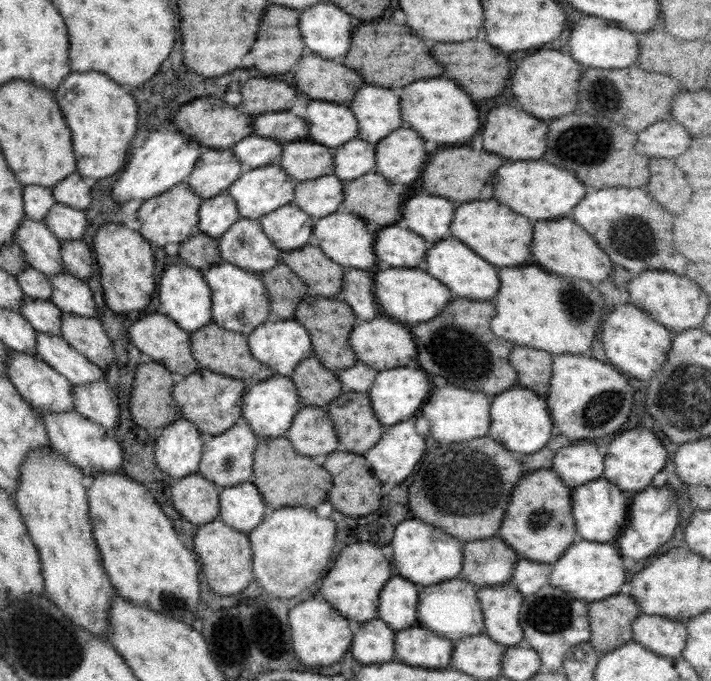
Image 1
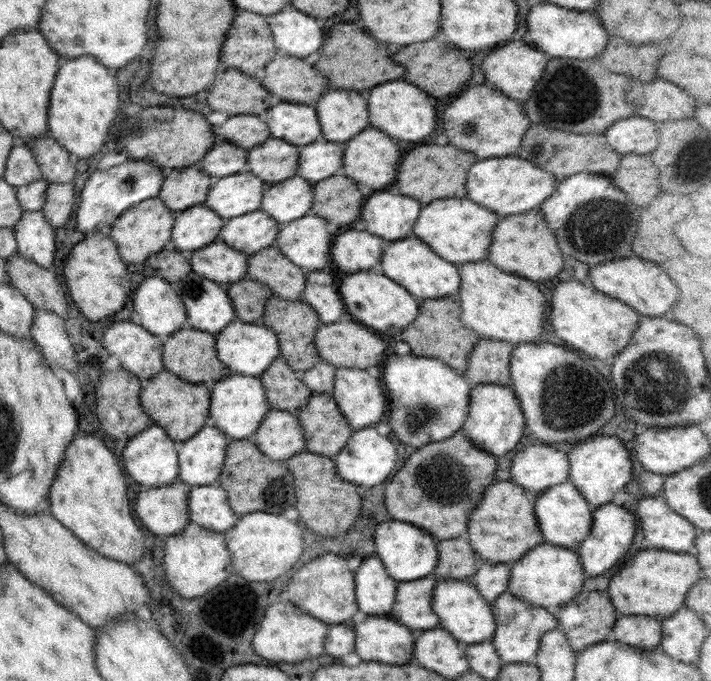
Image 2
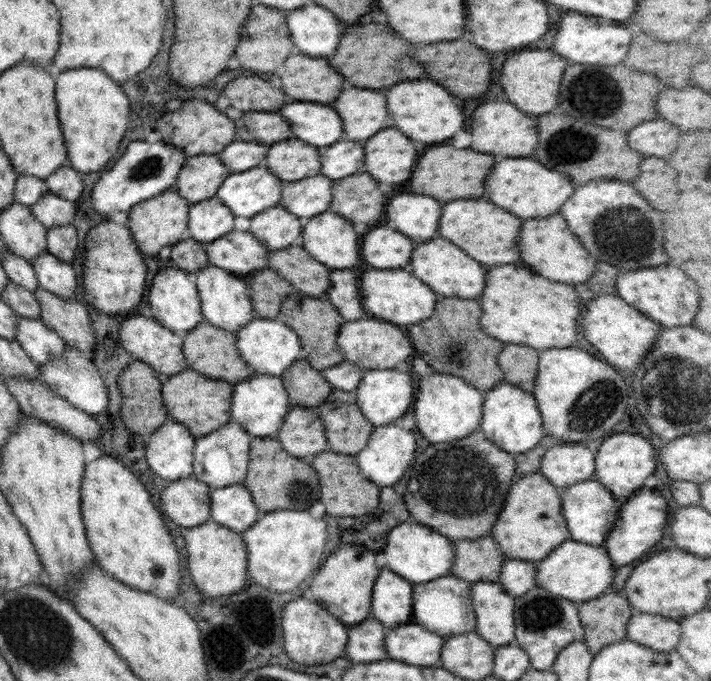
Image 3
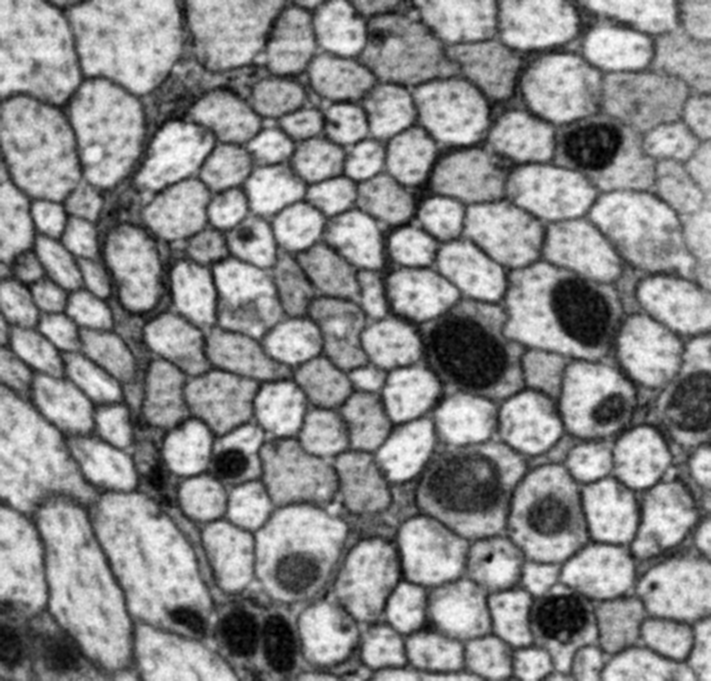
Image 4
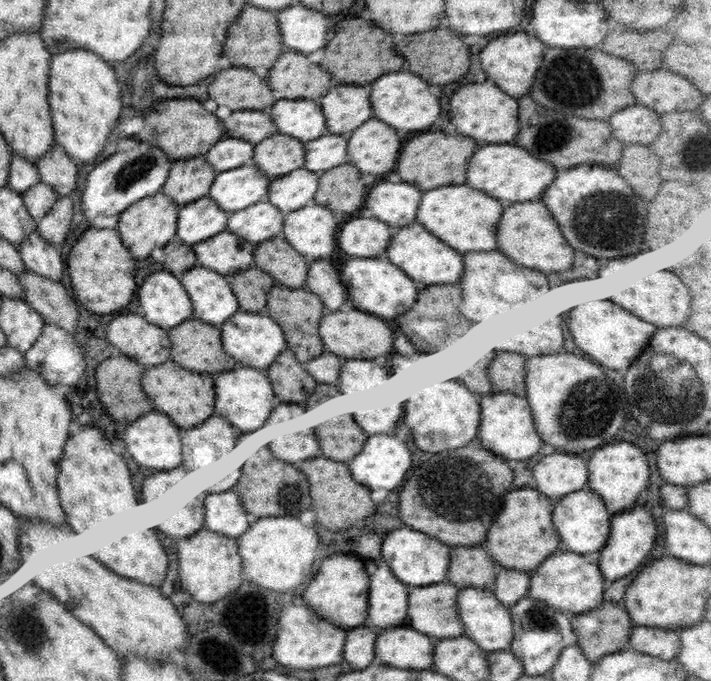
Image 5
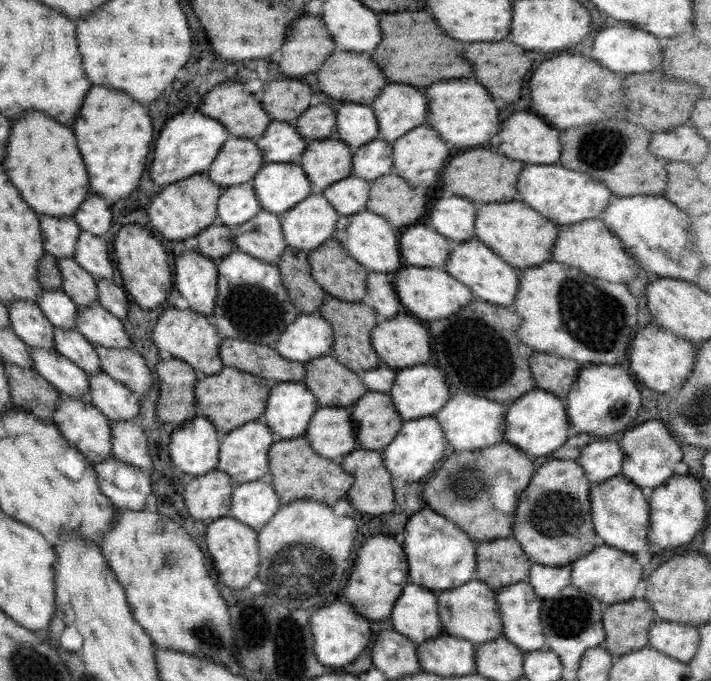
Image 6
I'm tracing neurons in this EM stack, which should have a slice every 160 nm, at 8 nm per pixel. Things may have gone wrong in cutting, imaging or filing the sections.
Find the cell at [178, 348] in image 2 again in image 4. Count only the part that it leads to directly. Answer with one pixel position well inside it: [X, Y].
[229, 351]

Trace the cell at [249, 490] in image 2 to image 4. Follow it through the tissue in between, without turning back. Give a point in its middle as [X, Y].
[291, 477]

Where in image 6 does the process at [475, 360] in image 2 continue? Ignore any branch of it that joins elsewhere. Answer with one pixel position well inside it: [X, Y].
[549, 373]

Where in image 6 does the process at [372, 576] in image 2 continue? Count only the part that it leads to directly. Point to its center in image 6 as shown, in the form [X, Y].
[415, 616]

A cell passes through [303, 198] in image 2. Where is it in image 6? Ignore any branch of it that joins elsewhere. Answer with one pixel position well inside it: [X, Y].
[348, 196]

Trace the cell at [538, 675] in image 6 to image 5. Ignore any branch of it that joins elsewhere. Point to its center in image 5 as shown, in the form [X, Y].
[504, 668]

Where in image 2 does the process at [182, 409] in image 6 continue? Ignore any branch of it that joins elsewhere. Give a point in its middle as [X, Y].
[118, 409]

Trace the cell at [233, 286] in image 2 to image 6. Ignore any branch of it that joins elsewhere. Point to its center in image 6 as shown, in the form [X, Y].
[305, 295]

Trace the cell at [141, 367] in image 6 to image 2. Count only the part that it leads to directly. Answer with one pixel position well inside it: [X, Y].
[39, 285]

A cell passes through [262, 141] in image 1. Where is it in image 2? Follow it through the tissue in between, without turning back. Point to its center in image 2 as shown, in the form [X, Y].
[223, 160]

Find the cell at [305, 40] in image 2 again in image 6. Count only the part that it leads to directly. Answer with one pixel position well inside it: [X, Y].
[352, 26]

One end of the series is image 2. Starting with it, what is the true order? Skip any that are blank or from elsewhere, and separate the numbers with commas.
2, 5, 3, 1, 4, 6

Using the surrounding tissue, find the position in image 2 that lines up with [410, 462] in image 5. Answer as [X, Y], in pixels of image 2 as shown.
[405, 453]

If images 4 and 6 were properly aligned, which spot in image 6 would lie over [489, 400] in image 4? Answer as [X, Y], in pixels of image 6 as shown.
[489, 400]

